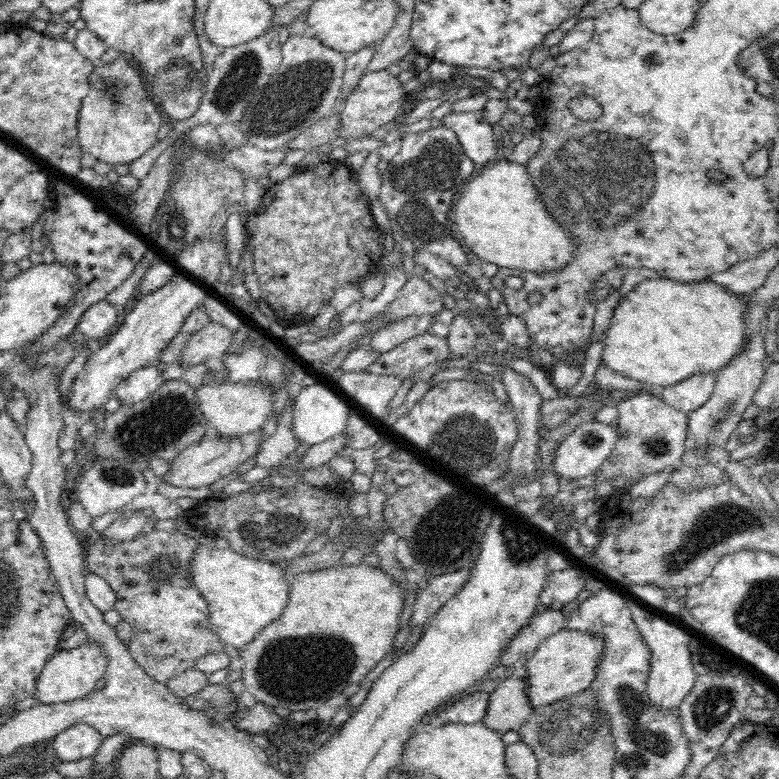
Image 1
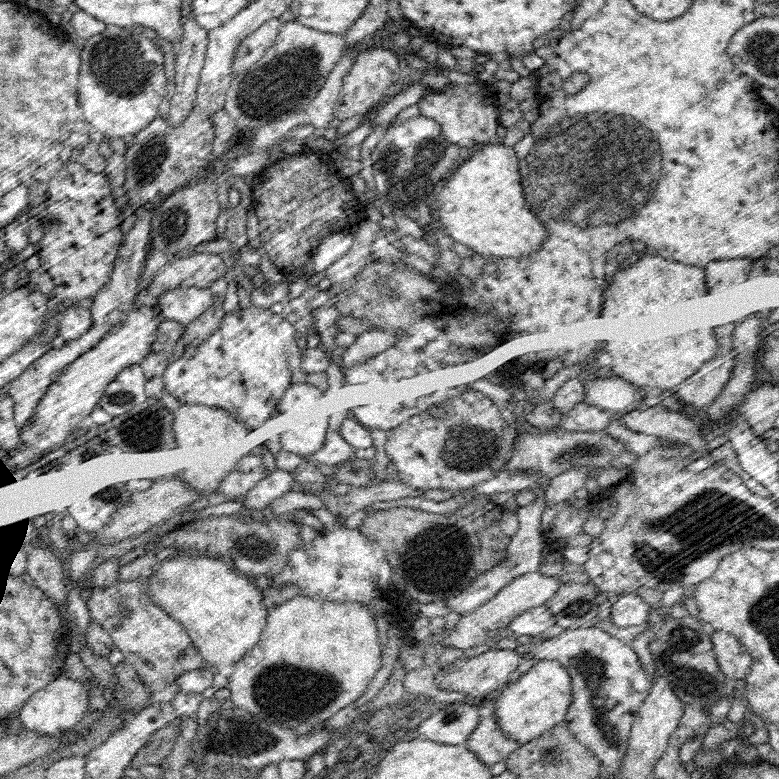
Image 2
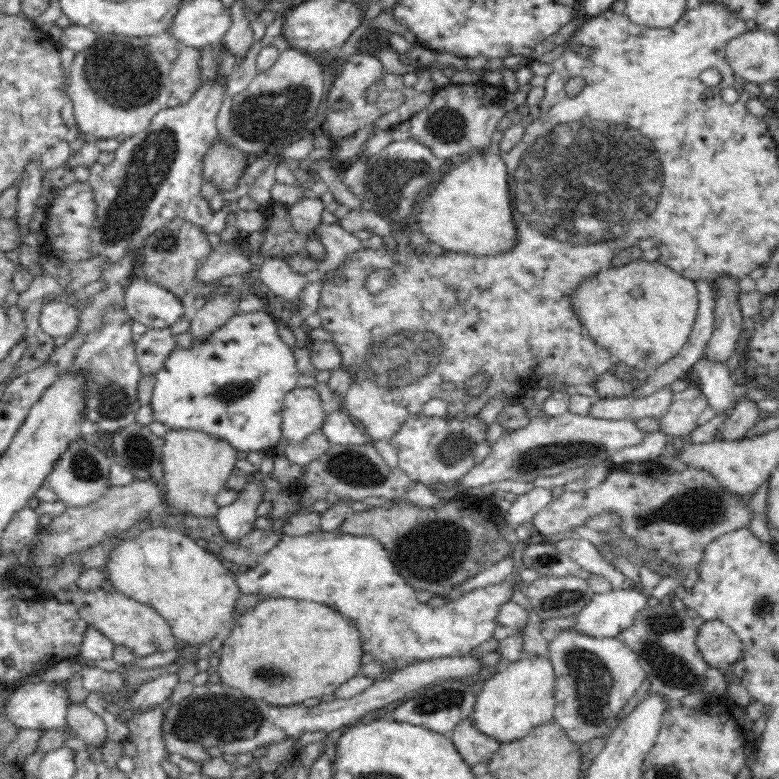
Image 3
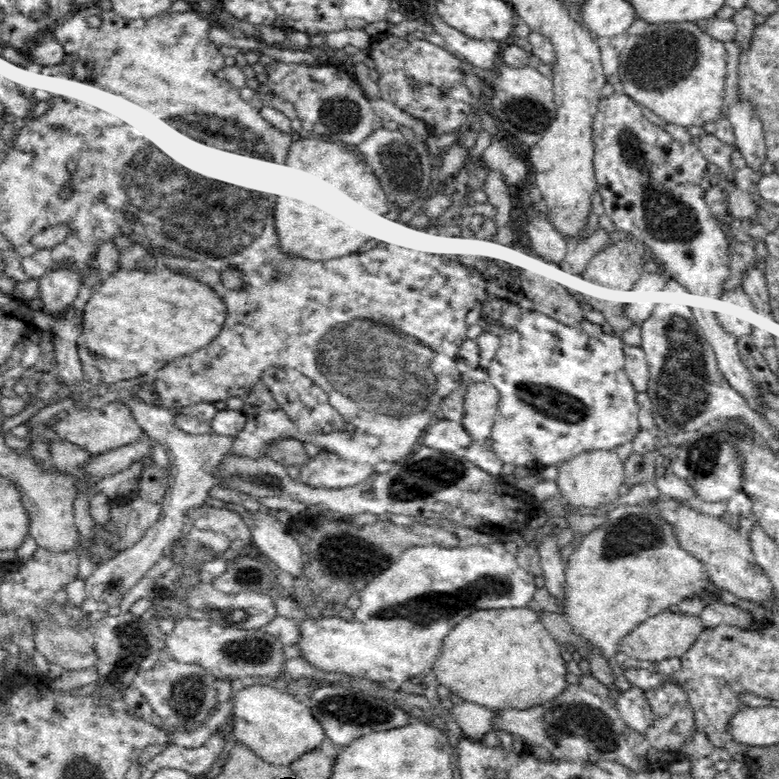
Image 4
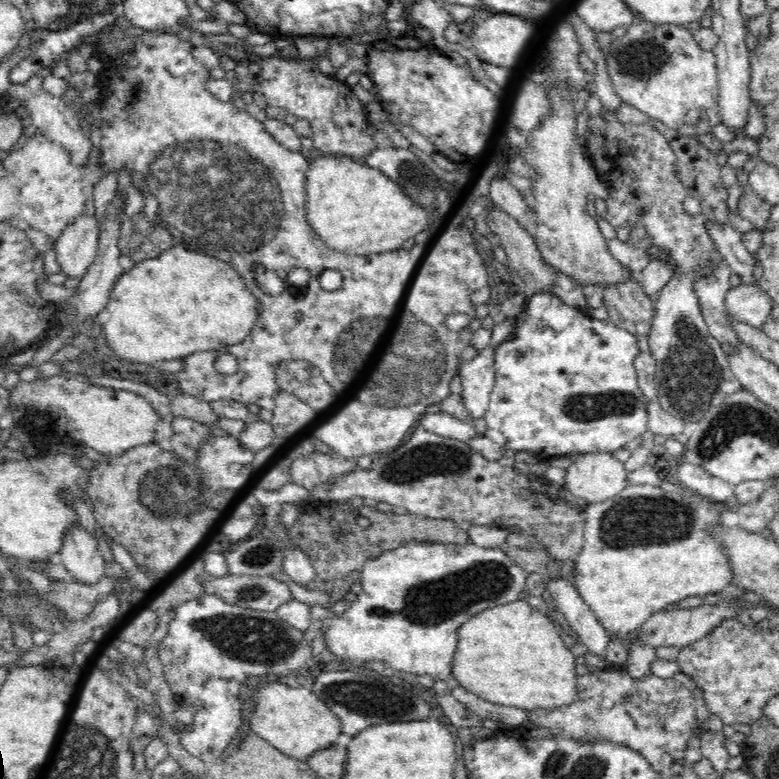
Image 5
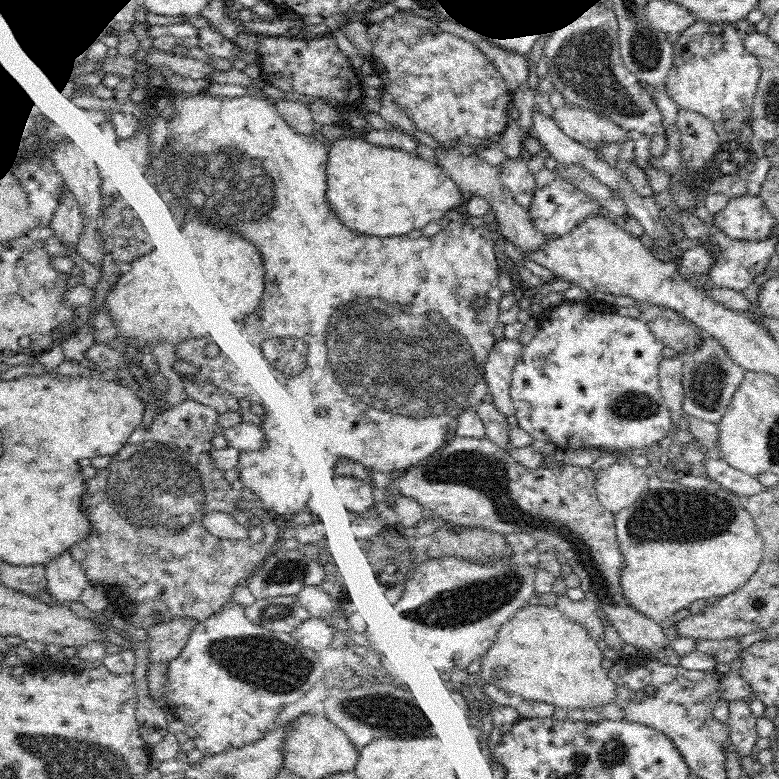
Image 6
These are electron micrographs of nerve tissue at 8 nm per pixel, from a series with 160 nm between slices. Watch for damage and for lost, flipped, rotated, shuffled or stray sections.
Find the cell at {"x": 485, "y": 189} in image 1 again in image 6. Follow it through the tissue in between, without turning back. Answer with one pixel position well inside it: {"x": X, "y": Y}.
{"x": 383, "y": 192}

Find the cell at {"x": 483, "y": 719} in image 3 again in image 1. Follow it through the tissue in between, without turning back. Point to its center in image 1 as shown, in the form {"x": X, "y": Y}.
{"x": 565, "y": 664}

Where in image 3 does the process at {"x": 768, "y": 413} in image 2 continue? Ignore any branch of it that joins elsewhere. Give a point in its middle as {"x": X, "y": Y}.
{"x": 746, "y": 413}

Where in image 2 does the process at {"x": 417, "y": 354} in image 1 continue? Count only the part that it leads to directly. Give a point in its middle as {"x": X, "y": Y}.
{"x": 375, "y": 341}

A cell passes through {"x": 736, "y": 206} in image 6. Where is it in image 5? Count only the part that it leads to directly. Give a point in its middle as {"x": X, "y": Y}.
{"x": 729, "y": 243}

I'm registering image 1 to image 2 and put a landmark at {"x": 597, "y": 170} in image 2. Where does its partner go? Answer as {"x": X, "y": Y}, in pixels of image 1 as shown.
{"x": 595, "y": 184}

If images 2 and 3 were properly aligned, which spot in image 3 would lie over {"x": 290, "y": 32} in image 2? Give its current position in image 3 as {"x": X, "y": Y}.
{"x": 294, "y": 51}

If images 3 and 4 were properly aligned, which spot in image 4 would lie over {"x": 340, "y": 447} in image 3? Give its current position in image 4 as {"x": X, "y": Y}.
{"x": 436, "y": 453}

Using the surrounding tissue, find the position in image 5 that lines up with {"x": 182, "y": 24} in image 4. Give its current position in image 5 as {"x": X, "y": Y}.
{"x": 183, "y": 37}

